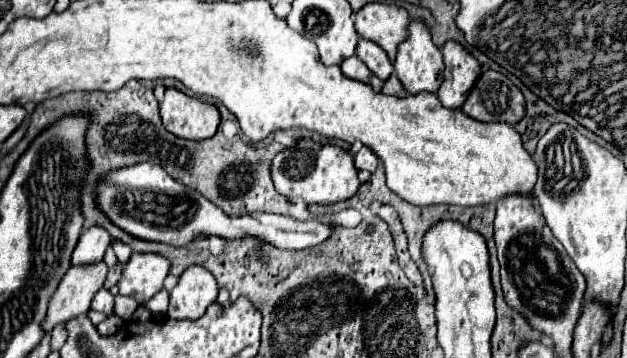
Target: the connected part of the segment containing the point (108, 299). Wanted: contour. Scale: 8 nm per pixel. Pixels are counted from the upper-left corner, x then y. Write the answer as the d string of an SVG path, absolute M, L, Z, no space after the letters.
M106 288L98 290L98 292L94 294L94 298L92 298L90 310L100 310L100 312L104 312L104 314L112 314L112 310L114 310L114 296L112 296Z

